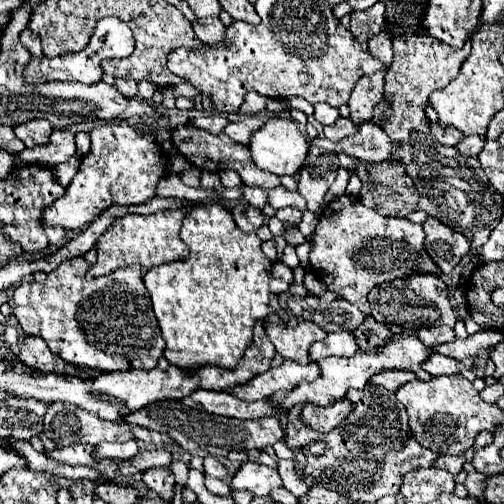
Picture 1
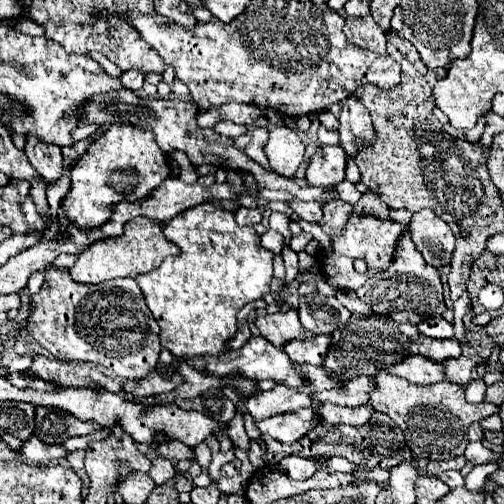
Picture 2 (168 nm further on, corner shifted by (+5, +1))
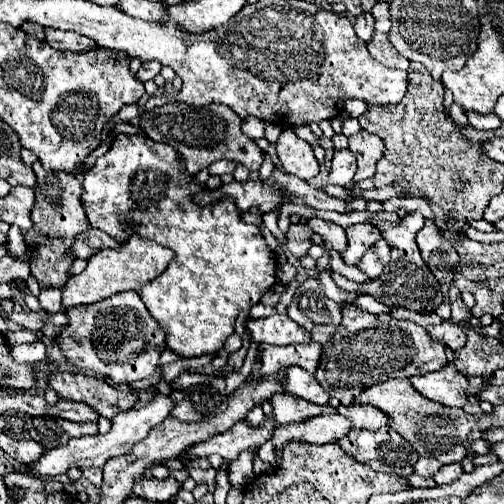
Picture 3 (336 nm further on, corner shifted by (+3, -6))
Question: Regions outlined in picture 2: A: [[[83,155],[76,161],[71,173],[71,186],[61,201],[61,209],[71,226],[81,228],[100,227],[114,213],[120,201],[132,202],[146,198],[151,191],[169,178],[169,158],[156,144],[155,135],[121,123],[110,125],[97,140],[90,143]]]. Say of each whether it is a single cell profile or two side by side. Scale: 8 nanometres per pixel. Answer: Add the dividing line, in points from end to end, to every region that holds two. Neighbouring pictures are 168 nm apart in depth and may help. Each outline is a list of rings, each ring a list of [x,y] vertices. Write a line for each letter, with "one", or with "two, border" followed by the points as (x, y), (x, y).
A: one

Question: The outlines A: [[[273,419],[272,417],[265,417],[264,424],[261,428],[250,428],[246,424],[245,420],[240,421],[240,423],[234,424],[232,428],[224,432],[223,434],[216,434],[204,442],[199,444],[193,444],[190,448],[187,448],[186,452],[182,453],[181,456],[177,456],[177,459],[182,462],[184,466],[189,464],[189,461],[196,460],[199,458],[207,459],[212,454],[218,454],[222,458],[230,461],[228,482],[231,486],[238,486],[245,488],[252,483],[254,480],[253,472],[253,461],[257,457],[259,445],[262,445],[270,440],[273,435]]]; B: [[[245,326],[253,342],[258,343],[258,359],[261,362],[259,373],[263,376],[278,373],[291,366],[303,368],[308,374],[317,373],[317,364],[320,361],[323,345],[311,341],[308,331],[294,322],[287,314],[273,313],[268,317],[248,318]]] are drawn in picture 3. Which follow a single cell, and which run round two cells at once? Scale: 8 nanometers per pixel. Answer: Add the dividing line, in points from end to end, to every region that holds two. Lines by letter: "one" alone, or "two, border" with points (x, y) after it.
A: two, border (258, 446), (251, 445), (230, 461)
B: two, border (311, 341), (279, 346), (264, 341), (258, 343)

